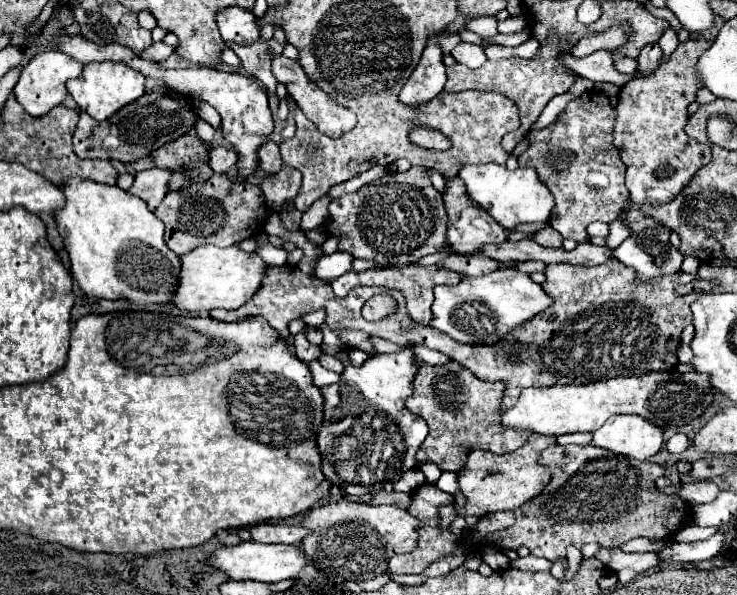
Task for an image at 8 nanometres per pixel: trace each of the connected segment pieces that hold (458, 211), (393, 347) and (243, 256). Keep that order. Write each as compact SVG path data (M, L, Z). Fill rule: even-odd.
M449 179L447 181L447 189L443 193L445 197L445 207L449 213L449 229L447 229L447 241L453 247L455 253L459 255L467 255L467 253L475 253L483 243L503 243L507 239L505 229L485 211L479 207L473 207L467 201L467 193L465 193L465 185L461 185L461 179Z
M375 336L371 337L371 343L373 343L373 347L378 354L396 353L403 349L403 347L399 347L395 343L391 343L390 341Z
M215 245L197 247L181 257L181 287L171 303L191 313L211 311L215 307L237 309L259 291L265 271L267 263L259 257L257 251L247 253L239 245L231 245L225 249Z

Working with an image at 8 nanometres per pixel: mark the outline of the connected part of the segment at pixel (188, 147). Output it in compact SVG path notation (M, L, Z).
M191 133L161 145L151 157L155 167L173 169L173 179L169 181L171 189L181 189L185 185L205 181L213 175L205 143Z

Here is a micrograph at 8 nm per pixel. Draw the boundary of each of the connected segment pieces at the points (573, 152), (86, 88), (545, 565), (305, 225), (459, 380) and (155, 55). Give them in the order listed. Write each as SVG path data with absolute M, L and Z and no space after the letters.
M593 89L571 101L555 123L529 133L529 149L519 155L519 165L535 167L541 183L555 199L549 223L563 237L571 237L577 243L589 239L585 233L589 223L611 223L629 199L629 191L623 181L625 165L613 145L613 127L615 109L603 93Z
M115 61L89 63L89 65L85 65L81 77L67 81L67 89L73 95L79 109L89 113L97 121L103 121L145 93L145 77L139 71L133 71L123 61L119 61L119 63L115 63Z
M527 555L527 557L519 557L517 561L511 561L511 567L523 569L523 571L547 571L551 567L551 561L545 557Z
M325 195L325 197L317 199L317 201L309 207L309 211L303 213L303 217L301 217L301 229L303 229L303 231L311 231L311 229L317 229L317 227L323 225L329 201L331 201L331 197Z
M451 361L443 367L421 365L413 379L413 395L407 397L405 405L411 413L423 417L429 425L429 435L419 447L415 459L419 463L431 461L441 471L459 473L465 465L465 455L473 449L485 449L493 453L511 453L525 445L531 433L505 429L499 423L501 397L505 383L487 383L477 379L469 369Z
M159 41L159 43L153 43L149 49L145 49L141 53L141 57L149 59L149 61L155 61L155 63L163 63L171 53L173 53L173 47L169 47L163 41Z

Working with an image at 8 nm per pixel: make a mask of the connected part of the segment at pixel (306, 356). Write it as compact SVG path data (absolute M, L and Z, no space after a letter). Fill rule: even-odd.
M301 331L299 335L295 335L293 345L295 345L297 357L299 357L301 361L305 361L305 363L309 363L309 361L313 361L313 359L317 359L317 357L321 355L321 349L315 347L315 345L311 345L311 343L305 339L305 331Z

